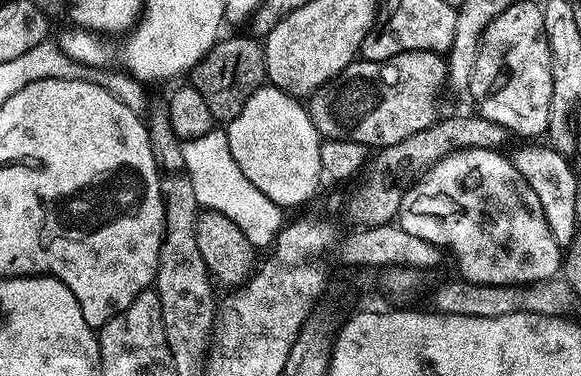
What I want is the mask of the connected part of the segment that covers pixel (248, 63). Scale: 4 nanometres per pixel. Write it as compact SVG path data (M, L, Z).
M254 35L231 36L215 41L201 62L189 73L189 84L205 98L205 103L217 122L226 122L241 114L241 106L249 102L254 92L268 83L263 44Z

